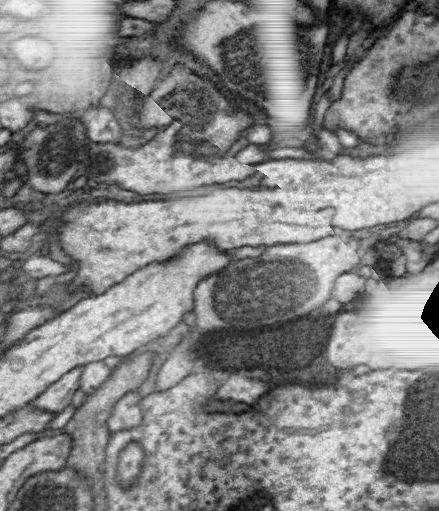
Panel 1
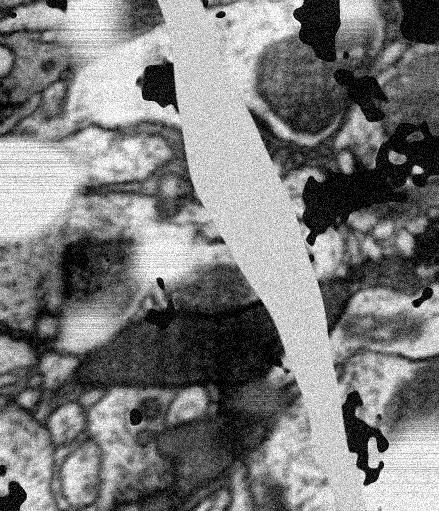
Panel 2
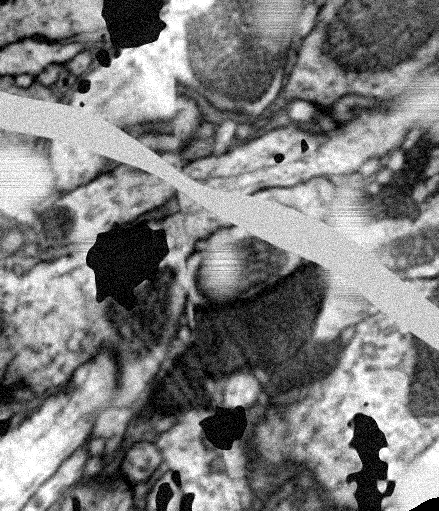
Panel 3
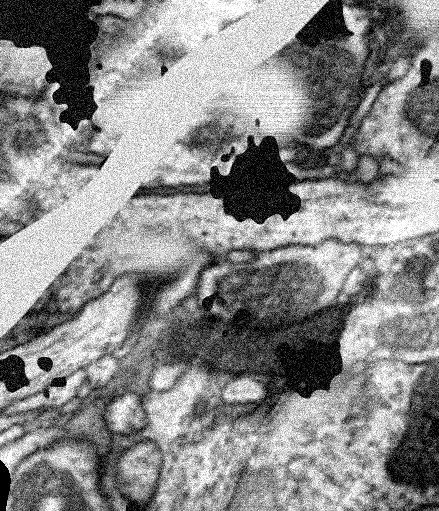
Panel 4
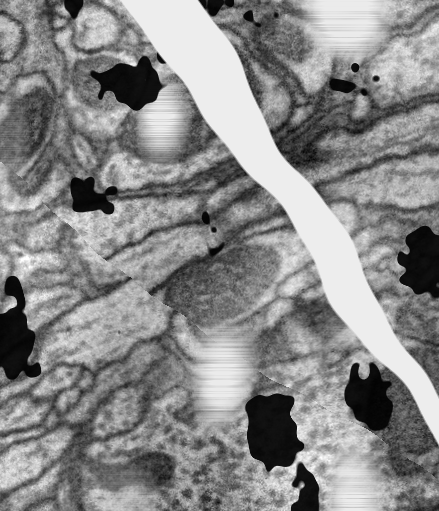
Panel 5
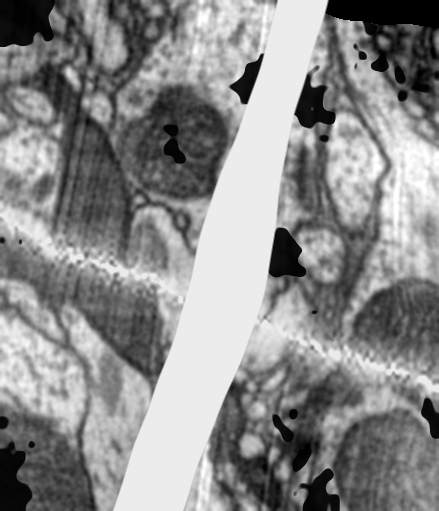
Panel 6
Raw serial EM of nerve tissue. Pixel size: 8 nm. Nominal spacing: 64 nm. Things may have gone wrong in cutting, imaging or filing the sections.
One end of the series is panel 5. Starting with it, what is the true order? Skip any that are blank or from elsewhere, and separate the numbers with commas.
5, 1, 4, 3, 2, 6

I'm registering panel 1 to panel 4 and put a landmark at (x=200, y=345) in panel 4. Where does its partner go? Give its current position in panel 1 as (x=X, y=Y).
(x=196, y=352)

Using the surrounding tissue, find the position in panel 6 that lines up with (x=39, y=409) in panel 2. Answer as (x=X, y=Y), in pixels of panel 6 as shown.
(x=53, y=82)

